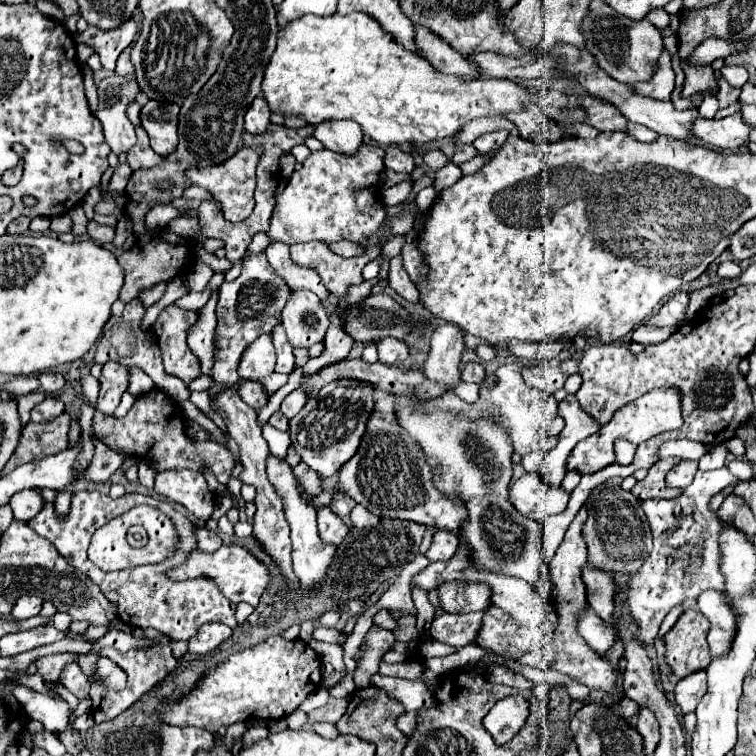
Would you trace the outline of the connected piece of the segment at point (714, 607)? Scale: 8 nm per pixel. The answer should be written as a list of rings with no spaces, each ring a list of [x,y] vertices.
[[[705,591],[697,599],[697,607],[711,621],[711,631],[707,635],[711,659],[721,657],[731,649],[731,637],[735,637],[735,615],[717,591]]]

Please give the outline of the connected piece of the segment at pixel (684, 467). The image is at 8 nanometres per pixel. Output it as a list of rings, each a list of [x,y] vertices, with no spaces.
[[[679,461],[669,473],[667,473],[667,485],[669,487],[677,487],[677,489],[685,489],[697,471],[697,461]]]

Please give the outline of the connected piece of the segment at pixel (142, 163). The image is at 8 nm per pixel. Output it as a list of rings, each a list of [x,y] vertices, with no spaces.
[[[135,127],[135,133],[137,133],[137,143],[135,147],[127,153],[127,165],[137,171],[141,167],[151,167],[151,165],[159,165],[163,161],[161,155],[155,155],[149,147],[149,137],[145,133],[143,127]]]

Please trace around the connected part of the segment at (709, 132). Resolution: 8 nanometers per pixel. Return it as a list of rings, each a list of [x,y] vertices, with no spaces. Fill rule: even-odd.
[[[739,113],[725,119],[703,119],[693,121],[693,137],[719,149],[739,149],[749,139],[749,125],[745,125]]]

